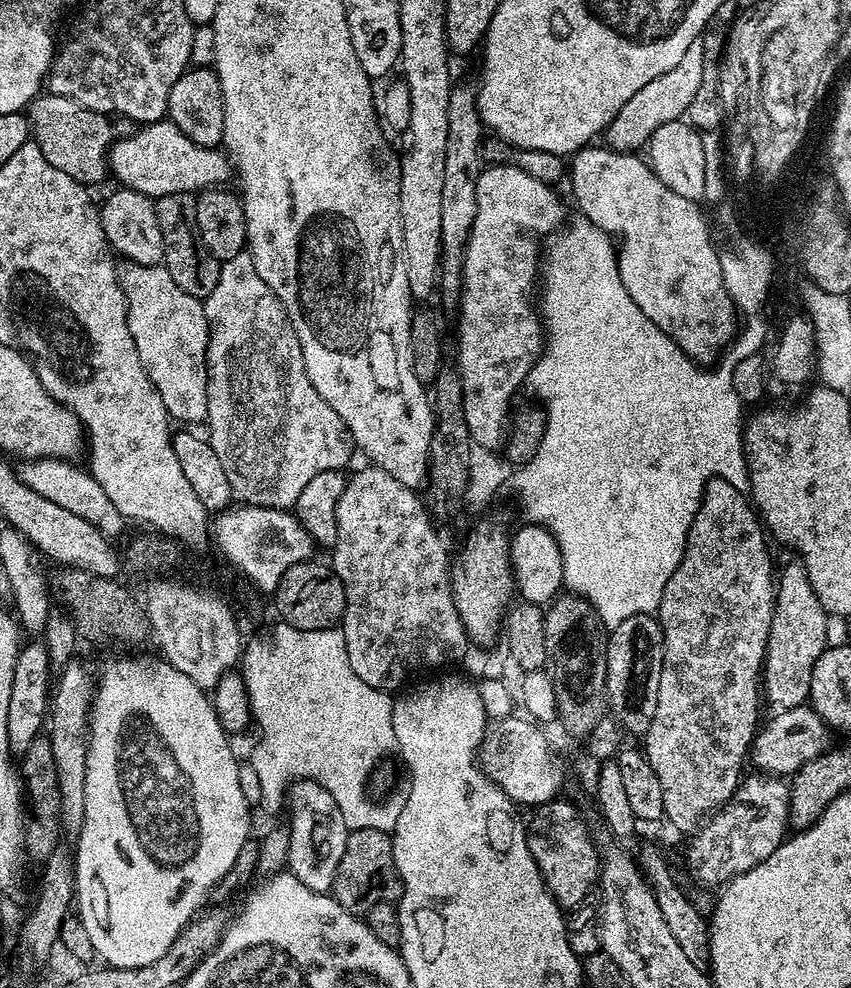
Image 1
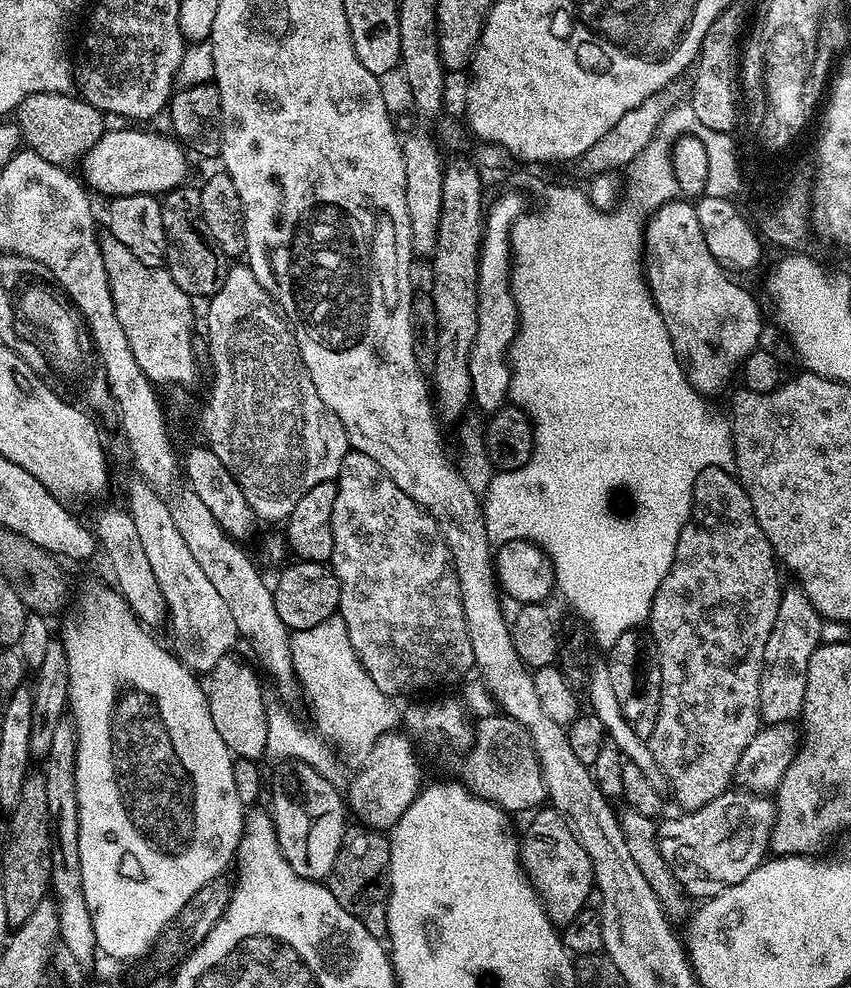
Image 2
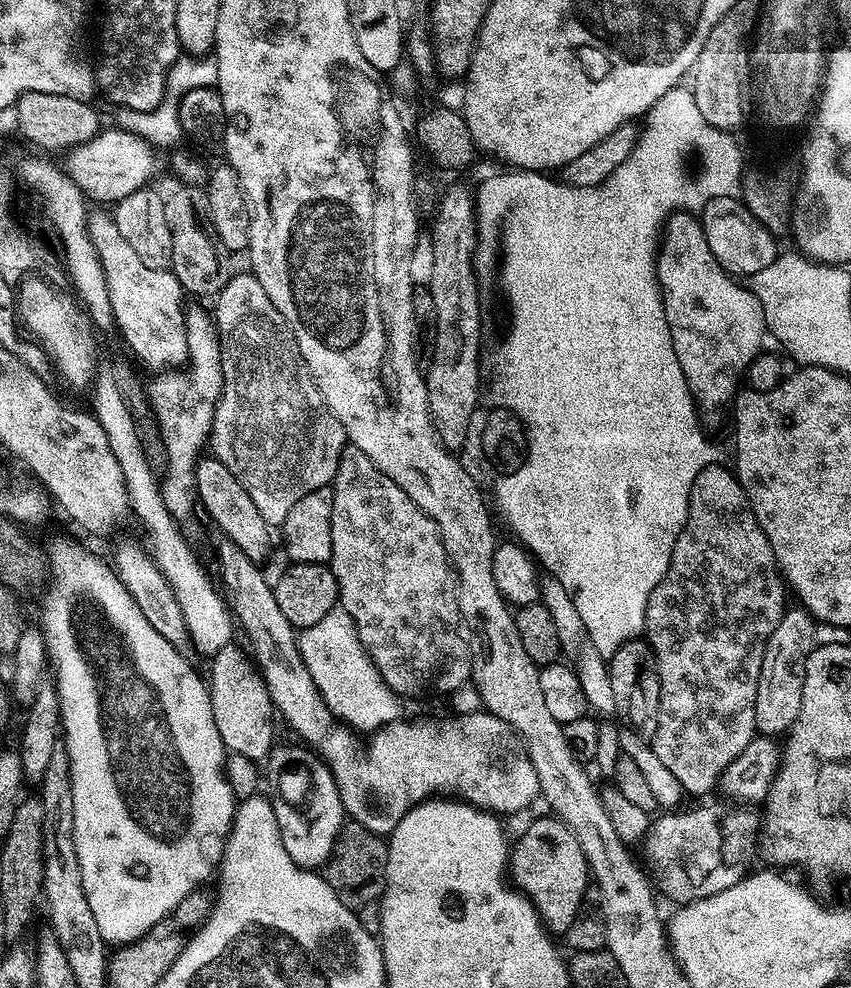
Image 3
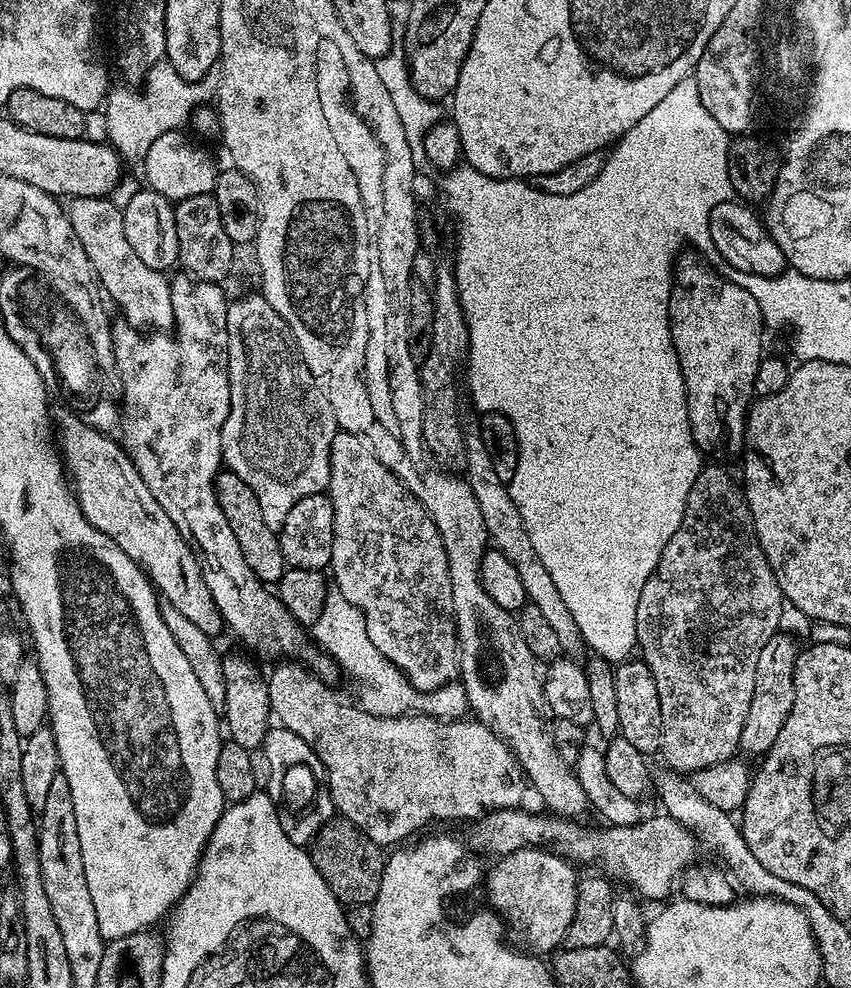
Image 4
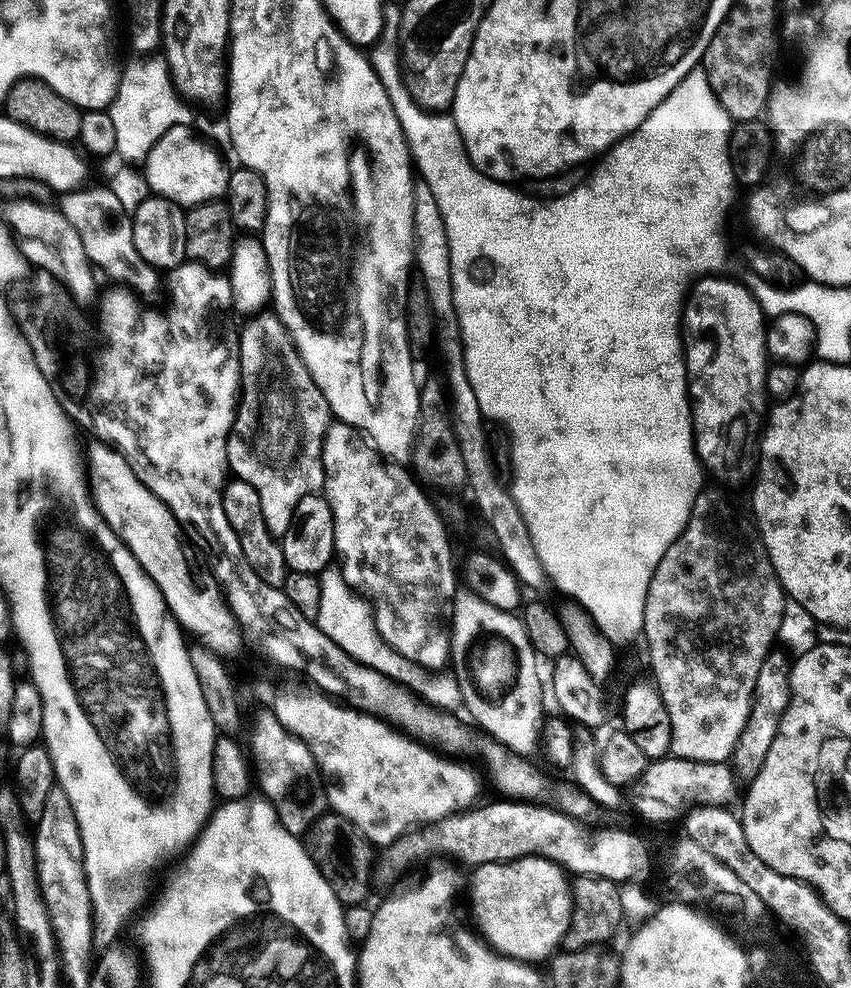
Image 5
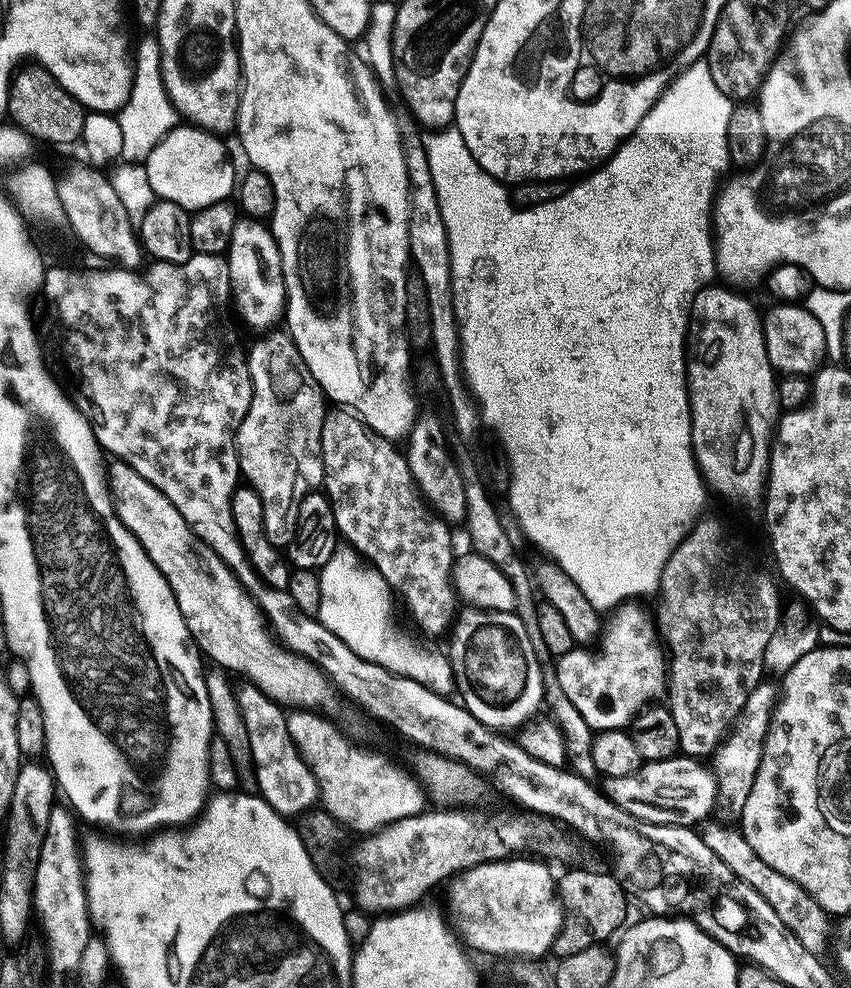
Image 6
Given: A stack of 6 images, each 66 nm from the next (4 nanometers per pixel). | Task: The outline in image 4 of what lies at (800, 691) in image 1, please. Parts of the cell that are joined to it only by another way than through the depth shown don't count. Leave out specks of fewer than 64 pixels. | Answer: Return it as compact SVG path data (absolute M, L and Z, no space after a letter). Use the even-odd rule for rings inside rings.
M779 631L775 636L770 638L770 642L766 642L765 649L762 650L761 657L758 658L758 674L754 678L754 698L750 702L750 714L746 714L746 726L742 726L742 738L740 739L739 751L743 753L745 757L756 756L755 758L763 757L765 752L770 750L770 746L774 746L774 741L778 739L778 733L782 731L782 726L786 723L786 718L790 718L790 710L794 706L794 674L796 673L796 659L800 657L802 651L801 645L796 645L798 642L795 635L789 634L787 631Z

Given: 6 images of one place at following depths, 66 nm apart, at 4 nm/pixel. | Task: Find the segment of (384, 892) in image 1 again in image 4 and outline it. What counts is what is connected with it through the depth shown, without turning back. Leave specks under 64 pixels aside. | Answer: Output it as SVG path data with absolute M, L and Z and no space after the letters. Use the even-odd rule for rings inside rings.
M343 818L326 821L311 842L310 855L318 874L322 874L328 889L334 893L341 905L371 904L376 899L384 873L386 852L361 828L354 826L354 822Z

